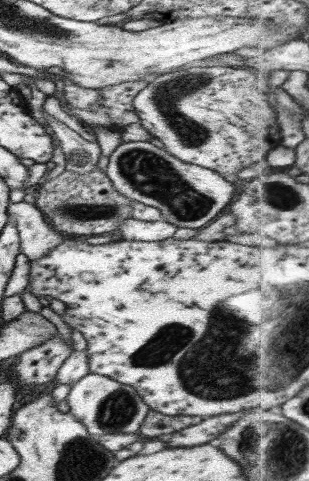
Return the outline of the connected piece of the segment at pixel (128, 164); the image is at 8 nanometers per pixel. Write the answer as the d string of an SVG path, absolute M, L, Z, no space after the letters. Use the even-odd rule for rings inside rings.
M148 141L120 143L107 158L104 173L114 190L130 201L152 205L160 211L162 220L178 228L200 228L208 224L222 208L226 208L236 183L208 168L177 160L164 149Z

